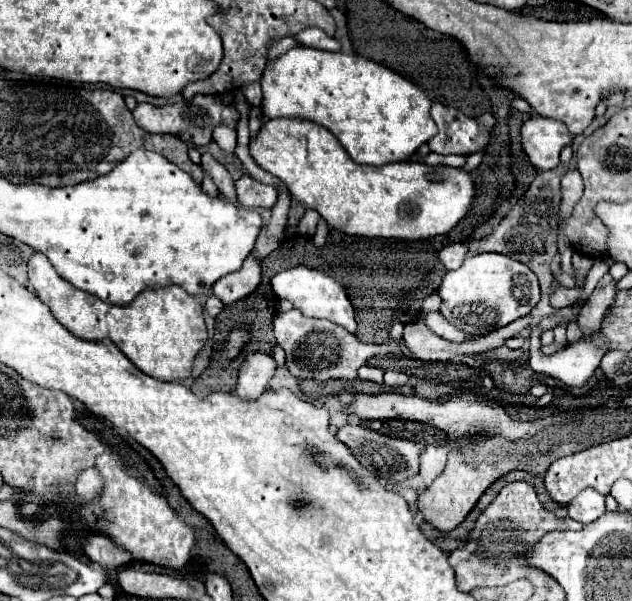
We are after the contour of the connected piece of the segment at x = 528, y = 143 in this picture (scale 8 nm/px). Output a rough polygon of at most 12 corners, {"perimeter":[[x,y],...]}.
{"perimeter":[[556,119],[522,125],[522,147],[538,169],[554,169],[572,141]]}

